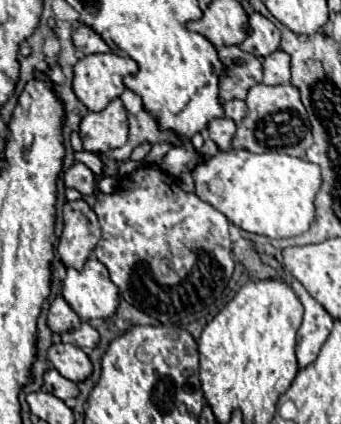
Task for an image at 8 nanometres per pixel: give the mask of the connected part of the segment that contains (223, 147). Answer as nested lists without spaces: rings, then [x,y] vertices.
[[[217,118],[209,122],[209,138],[217,144],[219,152],[229,152],[231,150],[231,140],[235,134],[235,122],[231,118]]]

